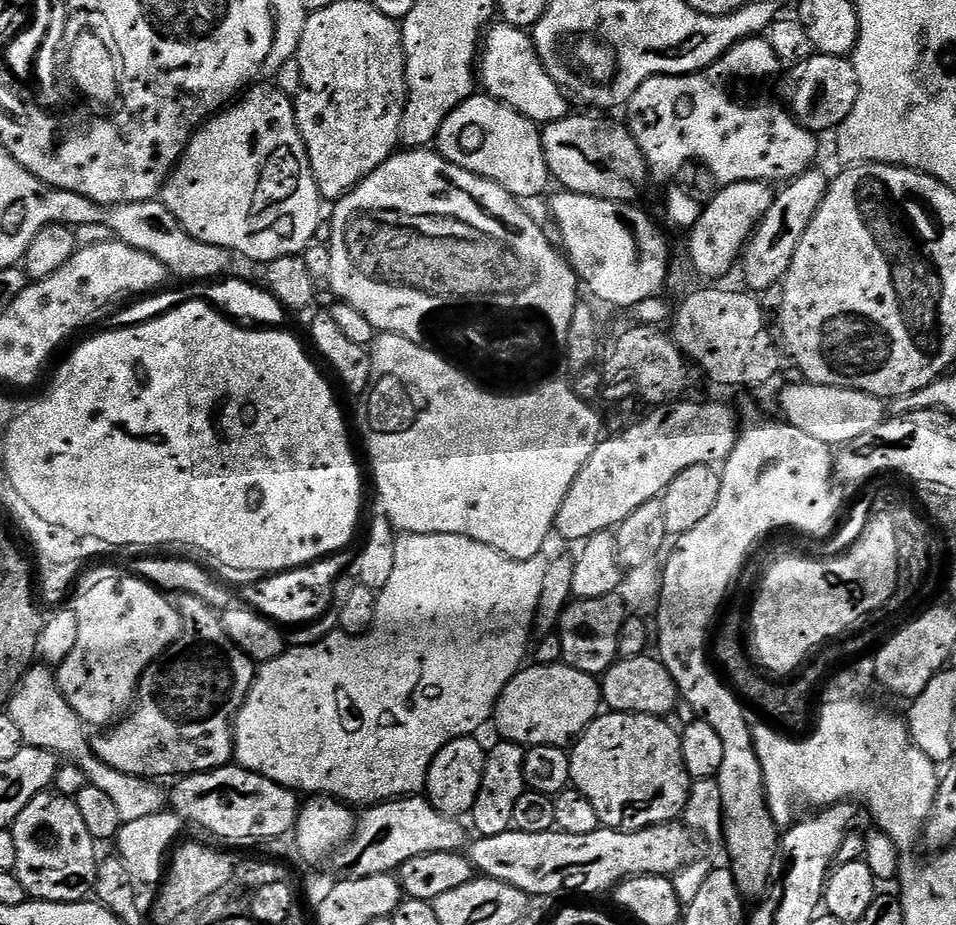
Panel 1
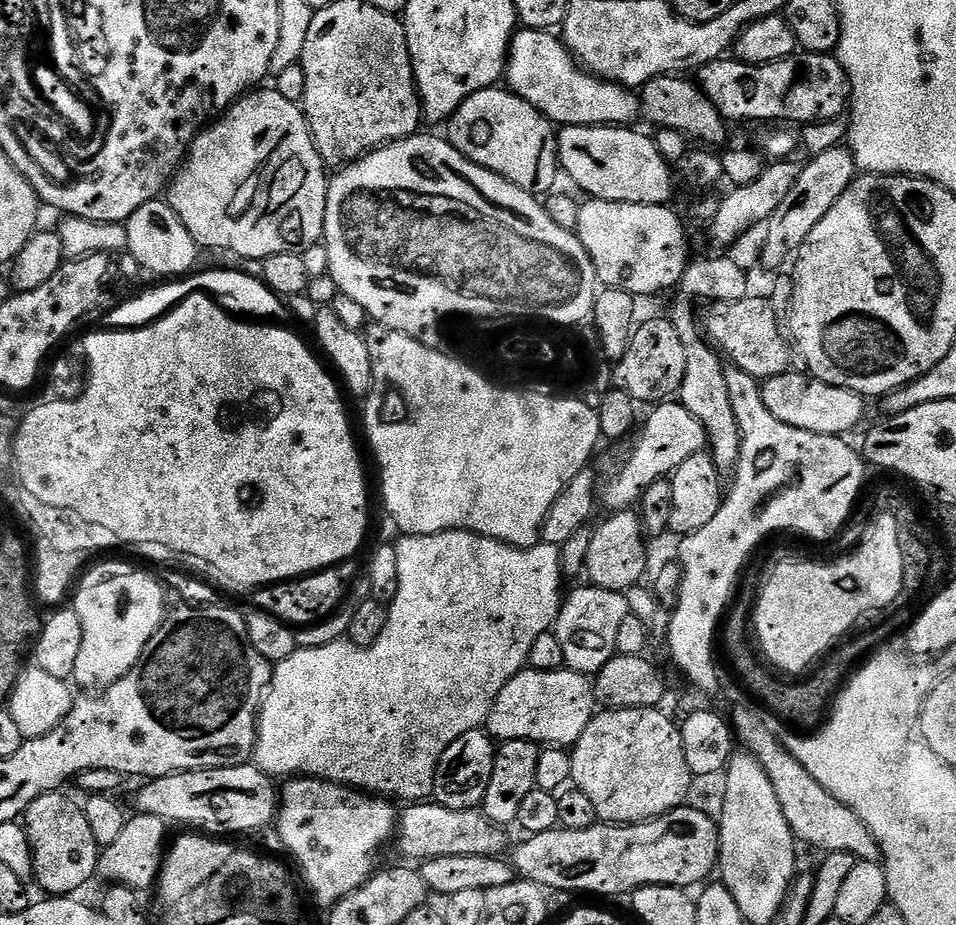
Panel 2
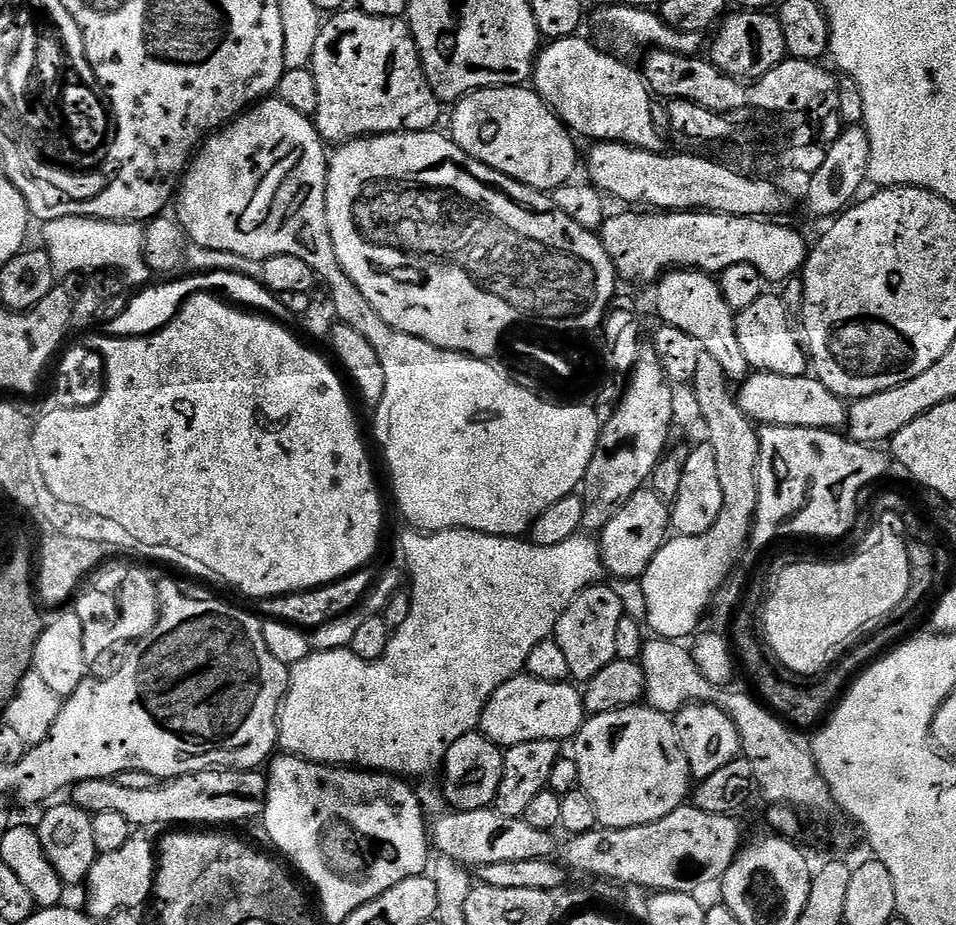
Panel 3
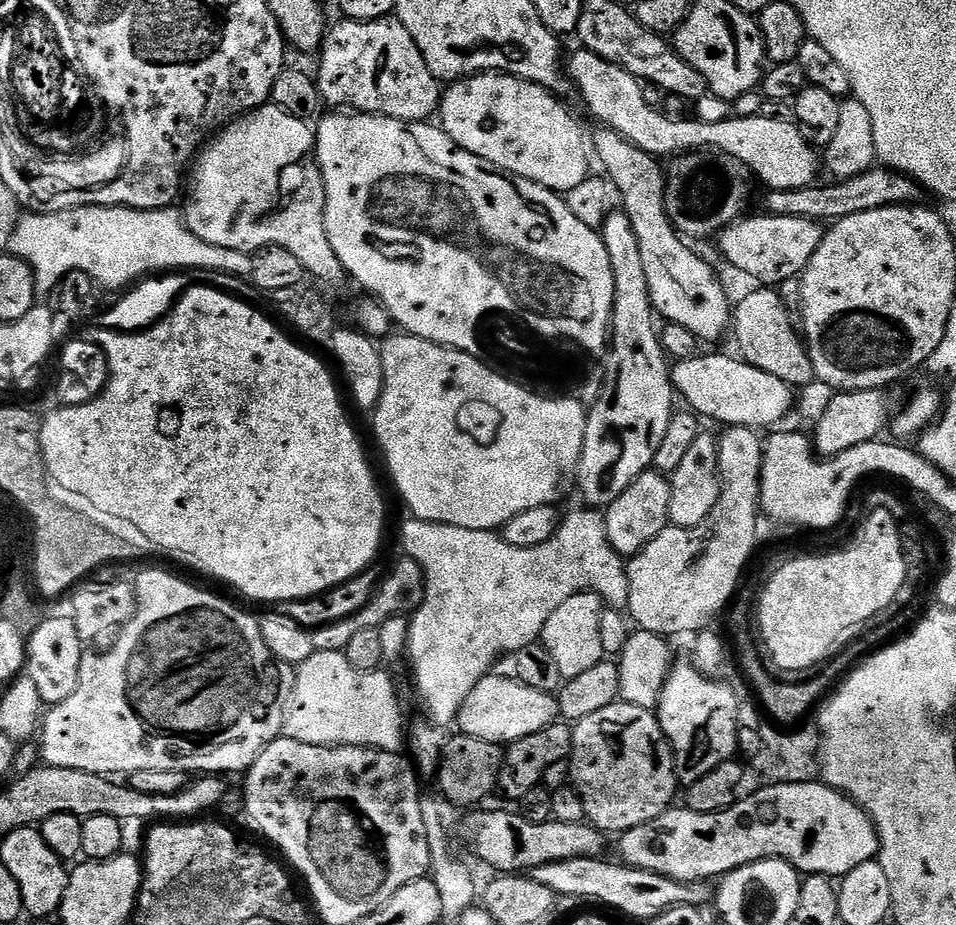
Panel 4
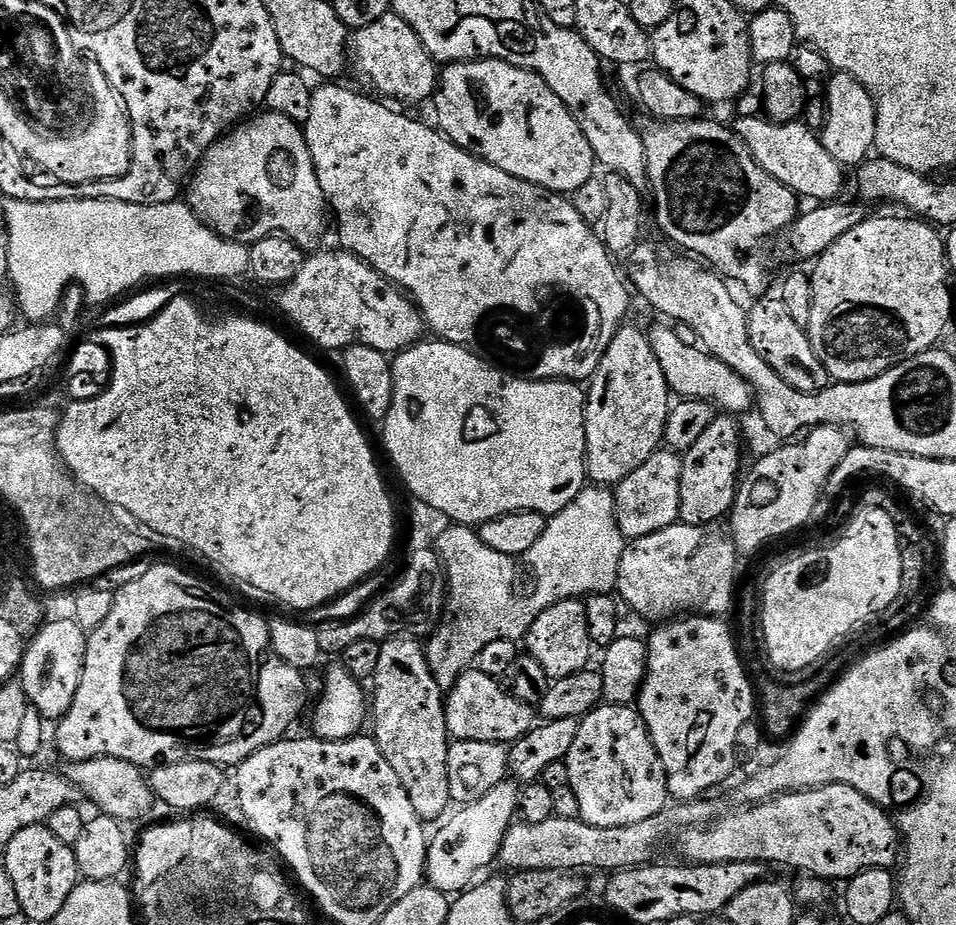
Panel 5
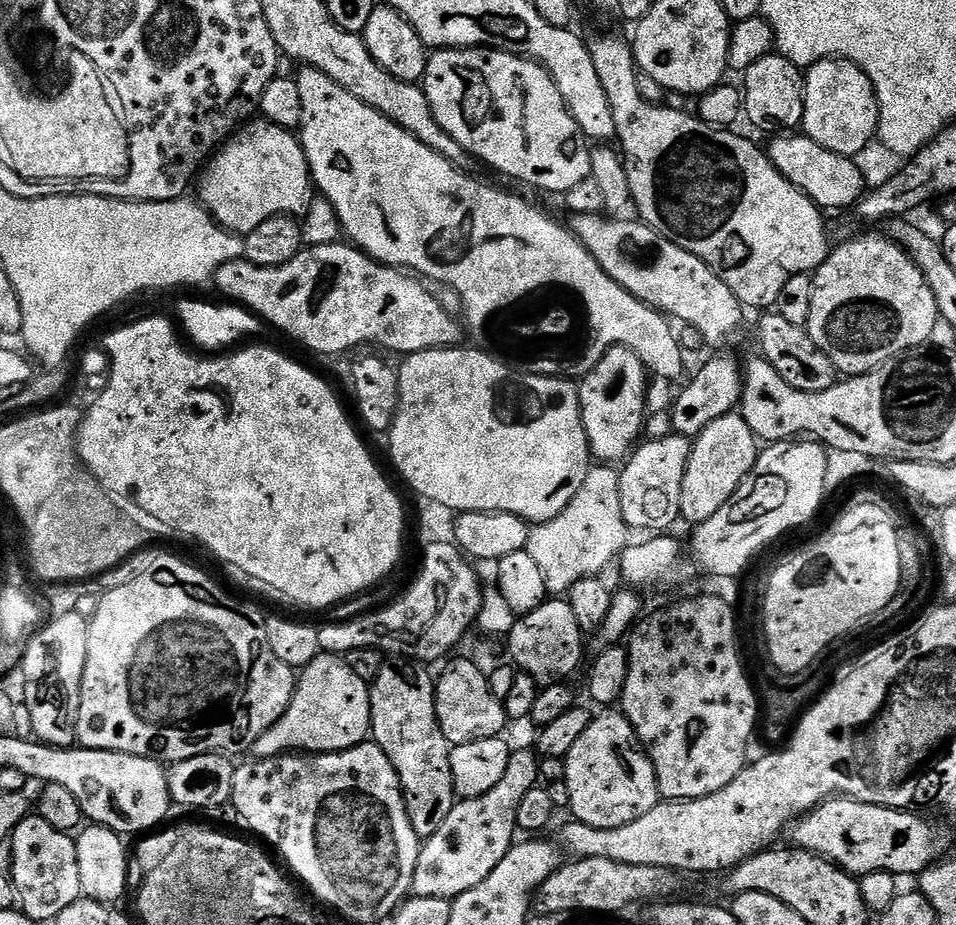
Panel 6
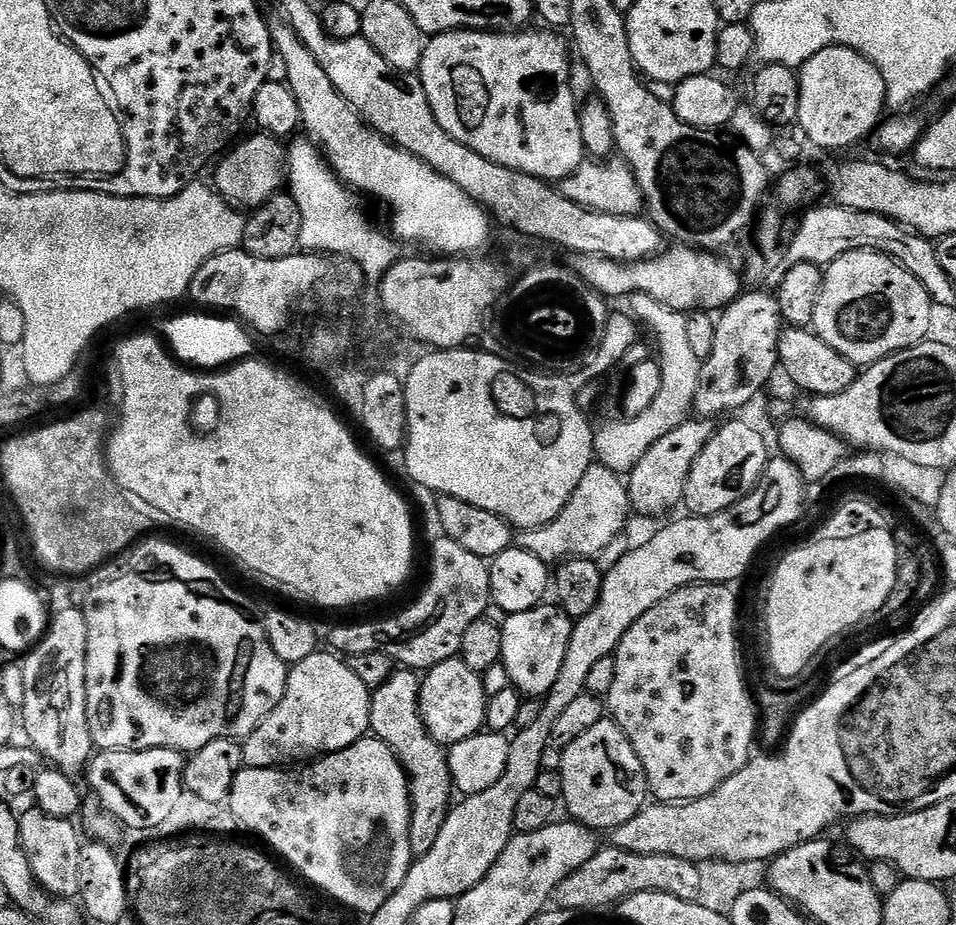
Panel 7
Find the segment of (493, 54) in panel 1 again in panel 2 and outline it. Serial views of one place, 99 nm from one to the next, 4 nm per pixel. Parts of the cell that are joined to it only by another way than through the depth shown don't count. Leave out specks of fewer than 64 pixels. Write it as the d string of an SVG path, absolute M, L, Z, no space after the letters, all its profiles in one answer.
M524 28L513 35L508 45L506 84L556 126L632 126L642 112L633 89L584 71L563 39L551 31L535 32Z

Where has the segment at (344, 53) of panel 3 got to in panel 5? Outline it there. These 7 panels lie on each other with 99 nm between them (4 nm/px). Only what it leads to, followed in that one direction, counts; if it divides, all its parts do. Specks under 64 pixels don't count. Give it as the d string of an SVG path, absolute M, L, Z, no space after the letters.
M389 14L378 18L378 22L370 22L370 26L355 29L350 52L354 64L381 92L381 97L389 96L384 97L389 101L405 100L408 104L420 104L423 100L433 99L438 83L438 65L426 46L422 46L418 34L414 34L414 30L401 16Z

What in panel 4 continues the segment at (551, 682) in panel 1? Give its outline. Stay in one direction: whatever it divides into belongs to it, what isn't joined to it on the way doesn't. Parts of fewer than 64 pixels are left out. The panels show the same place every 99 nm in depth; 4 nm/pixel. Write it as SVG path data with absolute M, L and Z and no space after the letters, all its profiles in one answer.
M496 675L482 677L478 686L474 686L474 690L470 690L466 700L462 702L458 725L460 724L459 731L463 735L478 738L482 742L507 746L557 723L560 707L556 704L555 695L534 690L511 675Z

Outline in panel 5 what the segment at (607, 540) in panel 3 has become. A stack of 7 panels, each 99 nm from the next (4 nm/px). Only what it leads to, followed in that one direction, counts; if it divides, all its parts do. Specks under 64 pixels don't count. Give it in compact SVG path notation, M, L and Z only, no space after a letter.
M657 450L634 474L615 485L616 517L622 534L629 541L652 535L680 520L680 491L682 490L682 460L671 450Z

